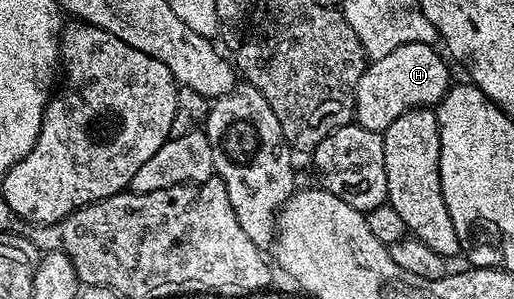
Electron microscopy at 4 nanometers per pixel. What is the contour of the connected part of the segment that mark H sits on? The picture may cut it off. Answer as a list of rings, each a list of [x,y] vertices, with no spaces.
[[[405,44],[396,46],[396,50],[392,50],[392,54],[384,54],[384,58],[370,60],[356,86],[354,120],[357,124],[364,130],[384,133],[388,130],[388,126],[392,126],[392,122],[396,122],[396,118],[400,118],[400,114],[413,108],[438,105],[452,86],[452,79],[450,80],[449,66],[442,61],[443,53],[441,51],[438,53],[436,49],[437,47],[429,44]]]

